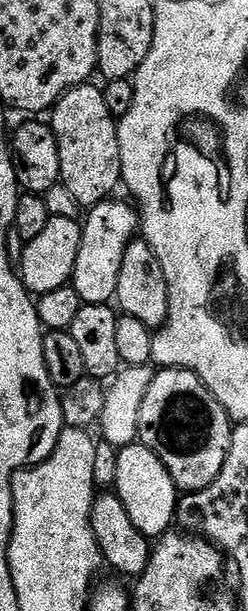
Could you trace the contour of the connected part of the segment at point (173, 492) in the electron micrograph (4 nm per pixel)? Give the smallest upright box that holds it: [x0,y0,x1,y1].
[114,441,178,541]

